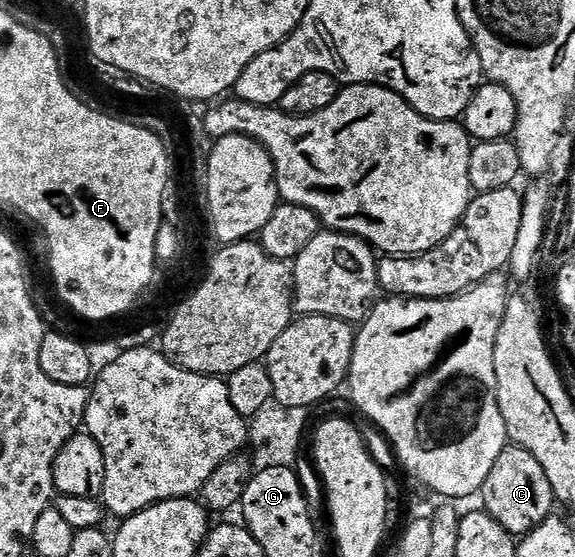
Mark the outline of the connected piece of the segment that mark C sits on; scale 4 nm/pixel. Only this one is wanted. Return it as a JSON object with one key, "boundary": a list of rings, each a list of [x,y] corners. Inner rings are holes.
{"boundary":[[[515,446],[505,448],[500,455],[490,478],[484,483],[483,491],[488,492],[487,513],[515,538],[527,536],[544,520],[549,519],[553,515],[552,504],[557,503],[550,478],[546,478],[546,470],[538,466],[538,458],[534,458],[534,454],[525,448]]]}

